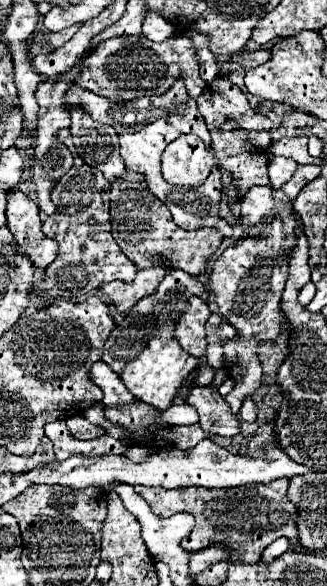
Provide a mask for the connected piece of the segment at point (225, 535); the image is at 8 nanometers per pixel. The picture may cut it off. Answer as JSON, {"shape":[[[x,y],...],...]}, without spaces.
{"shape":[[[279,478],[279,480],[273,480],[273,482],[269,482],[269,484],[239,486],[239,488],[197,488],[197,486],[189,486],[189,488],[179,488],[179,490],[151,490],[151,488],[145,488],[145,486],[135,486],[135,492],[151,506],[151,512],[157,514],[159,518],[169,518],[169,516],[173,516],[173,514],[177,514],[177,512],[189,512],[189,514],[195,516],[195,532],[191,532],[191,534],[195,534],[195,538],[191,538],[195,546],[191,544],[191,548],[189,548],[187,552],[191,552],[191,550],[203,550],[203,548],[209,548],[209,546],[225,546],[225,548],[229,550],[229,556],[227,556],[227,558],[231,558],[231,562],[259,562],[263,550],[265,550],[273,540],[281,538],[281,536],[285,536],[285,538],[289,540],[289,550],[293,550],[293,552],[309,552],[309,550],[305,550],[305,548],[301,546],[301,542],[299,542],[297,512],[295,512],[295,506],[293,506],[293,504],[289,502],[289,498],[287,498],[287,488],[289,488],[289,480],[287,480],[287,478]]]}

